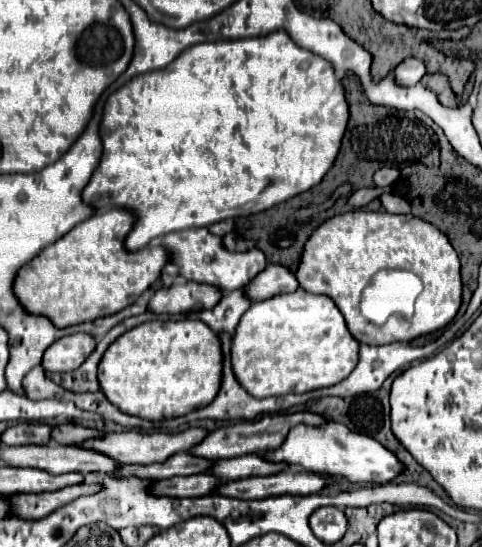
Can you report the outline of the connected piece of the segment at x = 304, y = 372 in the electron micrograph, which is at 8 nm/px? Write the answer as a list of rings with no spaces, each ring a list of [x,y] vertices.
[[[297,289],[257,301],[243,313],[231,341],[231,367],[239,385],[263,399],[339,383],[353,371],[357,351],[359,343],[347,331],[335,303],[327,295]]]

